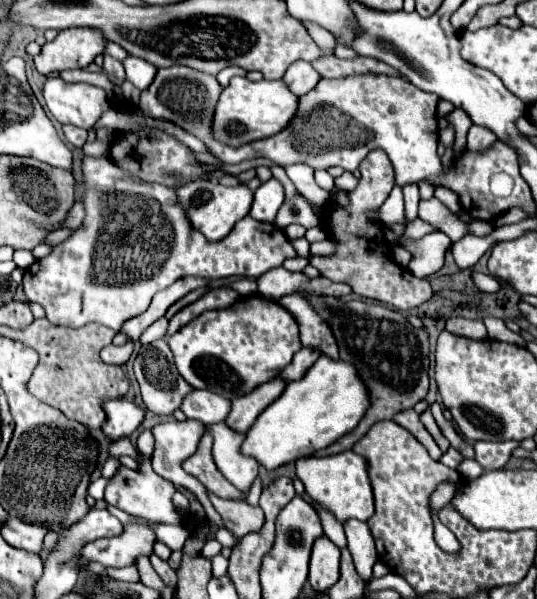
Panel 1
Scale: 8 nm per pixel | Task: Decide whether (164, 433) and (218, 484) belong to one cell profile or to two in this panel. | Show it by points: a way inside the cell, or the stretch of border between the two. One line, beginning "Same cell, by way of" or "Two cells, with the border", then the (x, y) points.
Two cells, with the border (207, 491), (199, 480), (182, 471), (182, 463), (196, 452), (200, 437), (208, 429)

